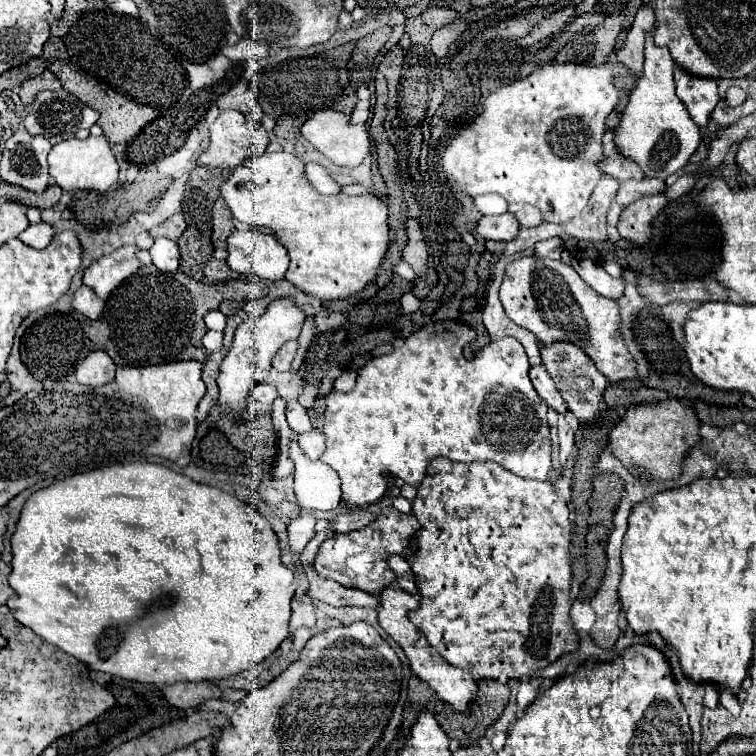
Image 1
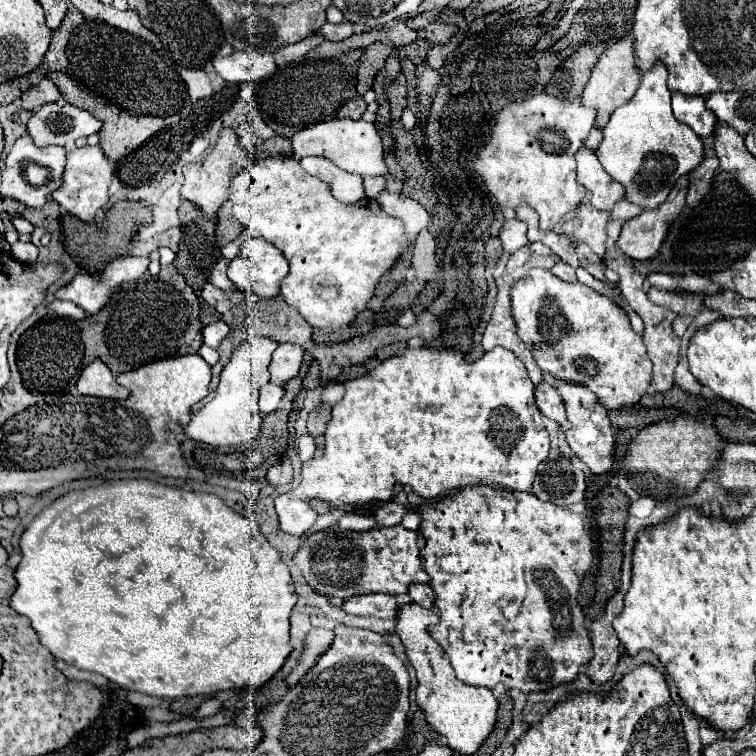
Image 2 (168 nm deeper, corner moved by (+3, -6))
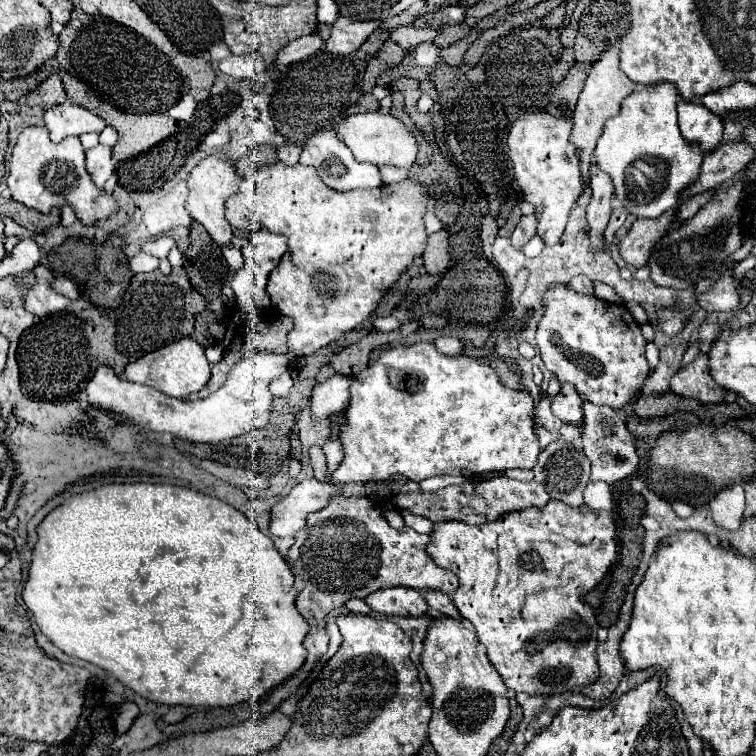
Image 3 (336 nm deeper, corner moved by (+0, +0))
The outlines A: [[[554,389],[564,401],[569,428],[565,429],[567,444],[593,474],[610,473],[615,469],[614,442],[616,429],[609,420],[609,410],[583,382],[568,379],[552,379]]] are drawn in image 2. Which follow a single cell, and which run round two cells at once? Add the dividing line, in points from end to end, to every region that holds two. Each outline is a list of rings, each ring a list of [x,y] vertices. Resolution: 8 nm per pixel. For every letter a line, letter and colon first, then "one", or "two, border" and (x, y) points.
A: one

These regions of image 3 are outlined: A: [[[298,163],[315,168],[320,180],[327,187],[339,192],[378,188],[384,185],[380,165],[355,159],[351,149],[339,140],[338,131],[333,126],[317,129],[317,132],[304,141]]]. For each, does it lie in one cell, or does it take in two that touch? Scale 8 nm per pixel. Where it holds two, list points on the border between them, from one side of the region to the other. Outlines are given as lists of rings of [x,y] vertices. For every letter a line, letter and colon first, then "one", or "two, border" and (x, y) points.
A: one

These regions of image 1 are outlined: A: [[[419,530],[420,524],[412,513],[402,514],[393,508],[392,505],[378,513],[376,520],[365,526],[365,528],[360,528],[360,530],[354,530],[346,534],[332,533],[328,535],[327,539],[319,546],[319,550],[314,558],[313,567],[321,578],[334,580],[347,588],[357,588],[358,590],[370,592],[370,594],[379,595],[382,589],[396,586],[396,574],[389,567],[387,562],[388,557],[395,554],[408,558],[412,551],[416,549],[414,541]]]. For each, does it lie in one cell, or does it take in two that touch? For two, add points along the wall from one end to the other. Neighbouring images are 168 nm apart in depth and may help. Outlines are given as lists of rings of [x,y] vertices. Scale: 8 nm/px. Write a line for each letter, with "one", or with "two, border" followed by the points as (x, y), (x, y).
A: one

